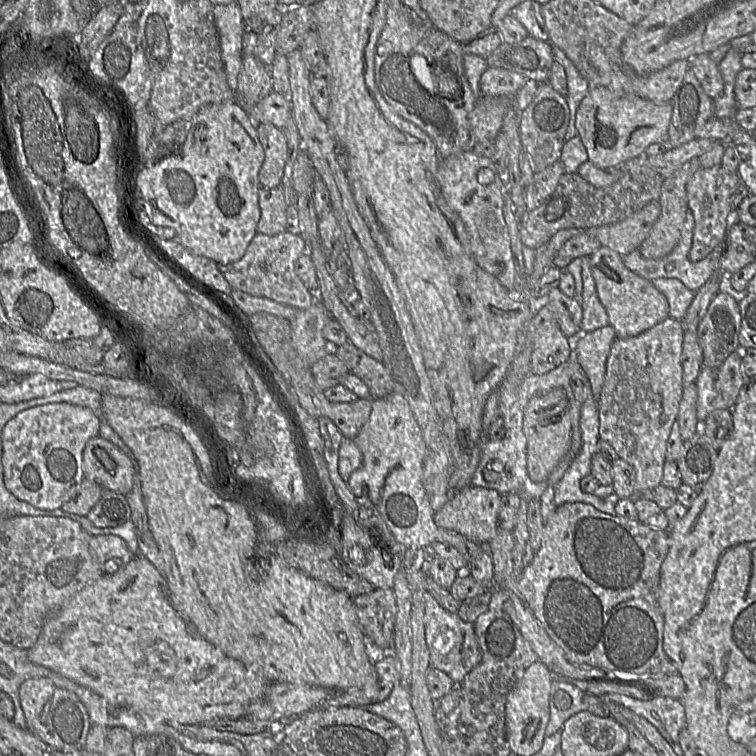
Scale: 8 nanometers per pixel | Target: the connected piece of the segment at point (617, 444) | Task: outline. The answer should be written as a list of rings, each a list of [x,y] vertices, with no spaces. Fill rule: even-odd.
[[[668,317],[666,320],[656,324],[641,334],[630,338],[616,338],[612,343],[610,354],[606,361],[605,380],[601,392],[598,397],[599,411],[599,437],[610,444],[615,450],[617,456],[629,463],[635,471],[635,498],[642,498],[643,493],[650,489],[661,485],[663,477],[663,468],[666,462],[667,442],[672,431],[673,424],[676,421],[679,411],[679,404],[683,394],[683,367],[682,367],[682,347],[684,337],[684,326],[680,320]]]

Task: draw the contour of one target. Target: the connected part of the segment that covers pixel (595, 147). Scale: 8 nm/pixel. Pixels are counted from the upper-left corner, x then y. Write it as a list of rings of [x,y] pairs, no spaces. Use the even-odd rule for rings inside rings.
[[[591,86],[574,111],[574,127],[587,150],[588,161],[598,167],[622,166],[644,154],[649,145],[666,141],[672,112],[670,101],[655,103],[639,95],[620,95],[606,87]]]

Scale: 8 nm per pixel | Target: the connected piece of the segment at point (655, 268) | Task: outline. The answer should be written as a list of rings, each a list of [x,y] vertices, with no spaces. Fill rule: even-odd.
[[[688,209],[686,213],[686,219],[682,222],[682,229],[680,233],[680,239],[674,249],[666,256],[659,259],[647,259],[644,258],[638,250],[633,251],[630,254],[623,255],[624,264],[633,272],[638,275],[654,280],[657,278],[677,278],[683,284],[692,291],[697,291],[702,287],[709,279],[715,276],[715,269],[712,258],[714,258],[714,252],[698,262],[691,262],[689,259],[689,251],[692,246],[693,229],[695,220],[692,212]]]

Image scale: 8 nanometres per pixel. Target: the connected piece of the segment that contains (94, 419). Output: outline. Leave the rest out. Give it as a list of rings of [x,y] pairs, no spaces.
[[[55,402],[25,409],[11,418],[1,433],[3,479],[5,487],[19,500],[43,510],[60,509],[85,479],[83,450],[87,441],[98,435],[101,417],[86,406]]]

